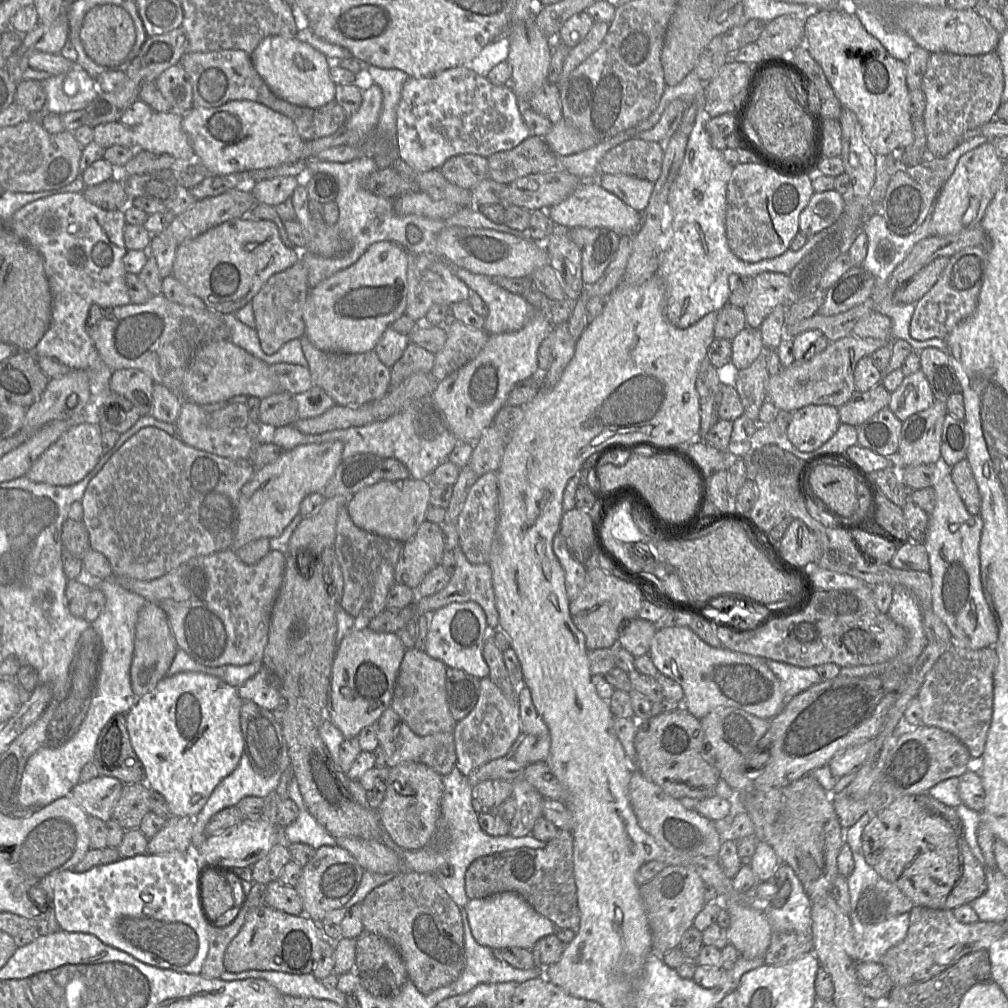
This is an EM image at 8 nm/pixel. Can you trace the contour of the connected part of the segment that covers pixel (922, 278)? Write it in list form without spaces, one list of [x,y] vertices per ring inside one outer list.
[[[939,257],[930,262],[894,290],[894,300],[901,304],[917,303],[937,282],[948,261],[949,257]]]

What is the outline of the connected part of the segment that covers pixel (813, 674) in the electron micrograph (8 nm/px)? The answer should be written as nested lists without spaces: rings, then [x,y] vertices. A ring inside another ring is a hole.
[[[767,659],[765,662],[779,679],[786,701],[822,681],[813,667],[801,668],[771,659]]]

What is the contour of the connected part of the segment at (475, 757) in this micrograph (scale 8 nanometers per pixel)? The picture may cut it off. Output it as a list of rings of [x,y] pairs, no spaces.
[[[489,677],[480,679],[480,692],[472,711],[457,722],[454,731],[456,767],[464,776],[484,764],[505,757],[521,734],[518,699],[509,700]]]

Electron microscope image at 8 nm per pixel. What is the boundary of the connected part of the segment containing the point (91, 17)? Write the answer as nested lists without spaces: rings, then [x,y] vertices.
[[[103,4],[93,7],[84,17],[80,39],[88,56],[98,65],[125,71],[128,54],[136,40],[136,30],[132,17],[121,6]]]

